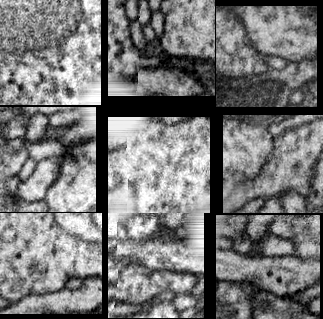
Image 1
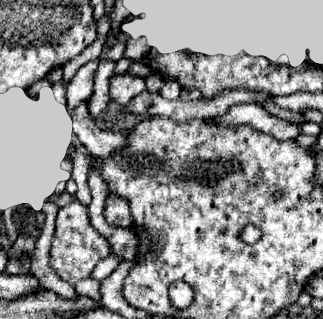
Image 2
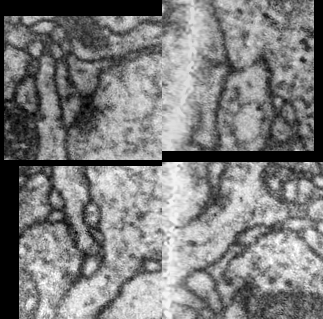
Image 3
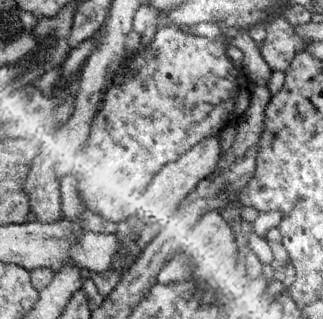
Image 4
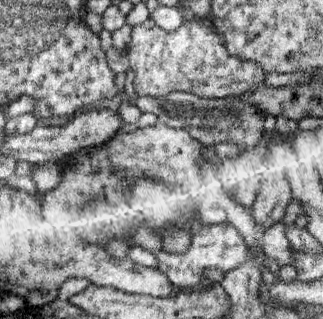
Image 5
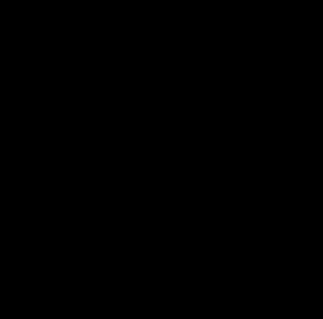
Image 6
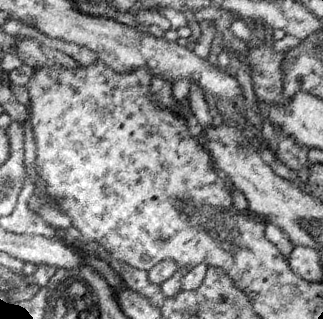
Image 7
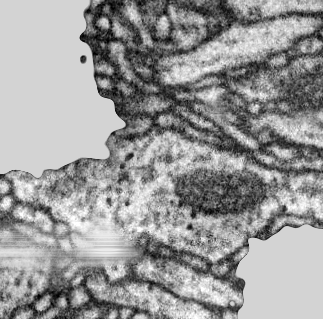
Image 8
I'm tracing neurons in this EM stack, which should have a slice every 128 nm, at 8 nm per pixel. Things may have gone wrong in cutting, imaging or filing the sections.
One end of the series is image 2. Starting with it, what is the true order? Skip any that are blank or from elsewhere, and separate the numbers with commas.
2, 5, 1, 4, 3, 7, 8

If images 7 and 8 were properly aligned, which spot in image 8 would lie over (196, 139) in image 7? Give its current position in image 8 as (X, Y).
(178, 123)

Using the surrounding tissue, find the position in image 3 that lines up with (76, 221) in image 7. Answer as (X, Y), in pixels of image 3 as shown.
(82, 117)

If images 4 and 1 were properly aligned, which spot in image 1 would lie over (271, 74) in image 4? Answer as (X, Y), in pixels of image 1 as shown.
(31, 149)

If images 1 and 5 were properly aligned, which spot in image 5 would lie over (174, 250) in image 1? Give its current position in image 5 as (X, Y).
(172, 275)

